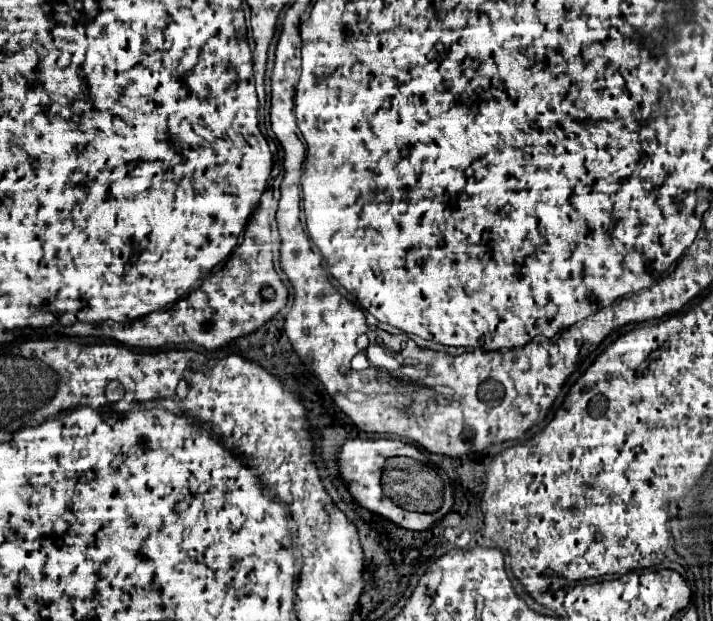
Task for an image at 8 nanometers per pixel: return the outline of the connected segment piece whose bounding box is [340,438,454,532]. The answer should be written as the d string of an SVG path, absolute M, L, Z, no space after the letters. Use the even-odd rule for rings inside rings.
M346 440L340 448L340 474L342 478L348 482L348 490L350 494L354 496L354 500L368 508L370 512L376 512L388 520L392 520L394 524L402 526L402 528L408 528L408 530L428 530L432 528L436 522L440 522L446 514L450 514L452 506L454 506L454 496L450 492L448 500L444 502L444 506L438 510L438 512L432 512L432 514L420 514L420 512L408 512L400 506L396 506L390 498L386 498L382 494L382 472L384 472L384 464L390 456L414 456L416 460L426 460L424 458L424 452L416 446L416 444L410 444L410 442L400 442L400 440Z

